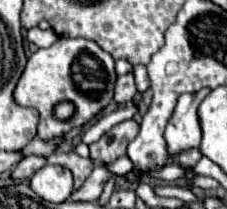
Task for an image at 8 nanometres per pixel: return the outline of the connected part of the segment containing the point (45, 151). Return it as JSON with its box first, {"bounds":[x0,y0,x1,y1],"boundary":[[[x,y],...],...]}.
{"bounds":[22,137,60,155],"boundary":[[[34,137],[24,149],[22,155],[50,155],[54,153],[54,149],[60,145],[60,137],[52,139],[52,141],[42,141],[40,137]]]}

